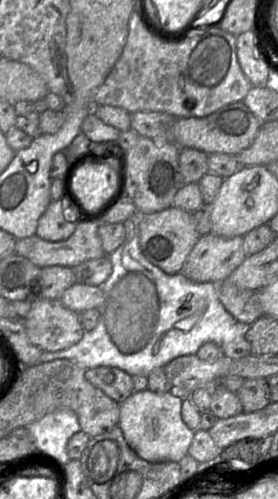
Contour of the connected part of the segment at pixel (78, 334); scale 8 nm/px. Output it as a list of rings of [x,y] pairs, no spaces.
[[[33,298],[24,326],[30,341],[43,351],[49,352],[73,346],[82,339],[85,333],[79,313],[70,310],[58,299]]]

